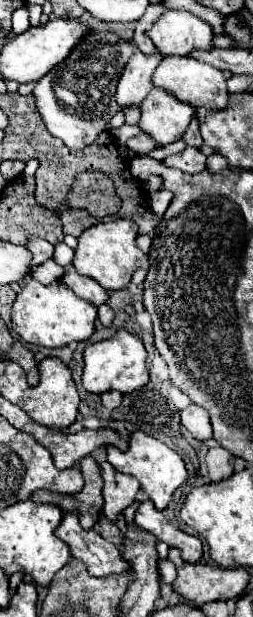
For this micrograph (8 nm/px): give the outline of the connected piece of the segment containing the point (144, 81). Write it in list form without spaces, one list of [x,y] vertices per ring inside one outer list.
[[[136,48],[134,56],[126,64],[126,68],[120,76],[118,88],[116,88],[116,102],[122,110],[142,104],[142,100],[152,90],[152,74],[160,60],[162,60],[160,54],[146,56]]]

